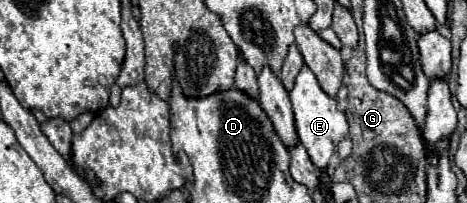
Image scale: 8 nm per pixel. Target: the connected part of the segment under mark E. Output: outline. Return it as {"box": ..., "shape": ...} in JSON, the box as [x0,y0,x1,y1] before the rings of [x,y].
{"box":[290,65,348,171],"shape":[[[304,65],[296,77],[296,85],[294,89],[290,91],[290,101],[292,101],[292,107],[294,107],[294,119],[296,119],[296,131],[298,131],[298,137],[300,137],[300,143],[306,147],[312,163],[324,171],[332,159],[332,155],[336,153],[338,149],[338,143],[348,135],[348,121],[344,117],[342,111],[336,109],[336,99],[328,97],[314,73]]]}

